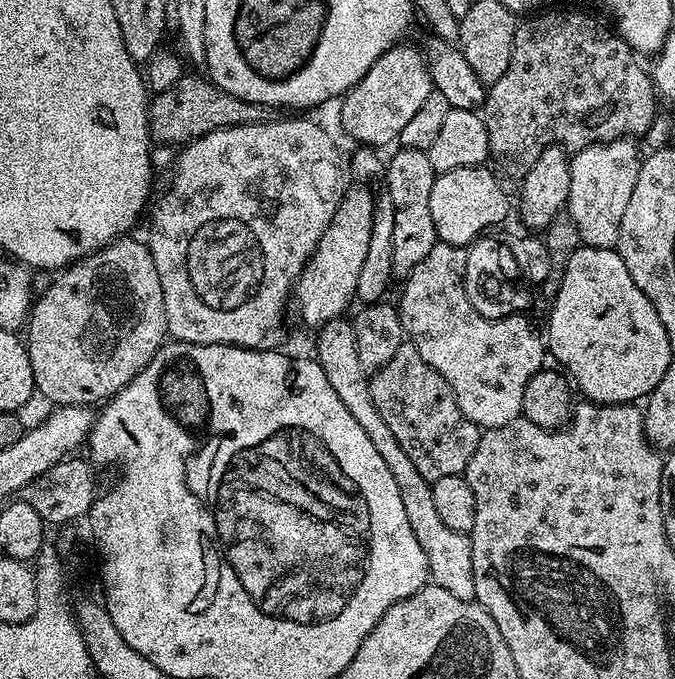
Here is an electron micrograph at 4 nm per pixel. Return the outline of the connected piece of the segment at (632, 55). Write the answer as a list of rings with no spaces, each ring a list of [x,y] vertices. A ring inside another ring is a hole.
[[[541,11],[539,14],[529,15],[527,18],[521,19],[516,25],[516,33],[514,34],[514,46],[510,50],[510,66],[506,66],[506,74],[502,74],[502,78],[498,78],[498,82],[487,85],[486,95],[482,105],[482,115],[484,117],[484,125],[486,126],[486,134],[490,138],[490,156],[494,161],[495,167],[501,173],[509,172],[515,178],[523,178],[530,170],[530,166],[534,166],[534,162],[538,162],[538,154],[542,154],[542,150],[553,146],[563,146],[568,150],[579,150],[588,147],[590,144],[598,144],[609,140],[623,140],[625,138],[637,138],[643,132],[648,132],[652,128],[652,123],[656,120],[656,103],[658,97],[655,89],[652,87],[652,77],[639,64],[637,53],[632,51],[631,46],[621,36],[616,35],[615,31],[603,19],[595,20],[592,16],[587,16],[584,12],[548,12]]]

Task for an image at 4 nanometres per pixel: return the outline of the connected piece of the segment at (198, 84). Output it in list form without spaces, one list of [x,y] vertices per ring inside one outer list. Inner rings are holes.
[[[184,74],[178,84],[157,93],[151,99],[149,121],[155,143],[162,146],[183,146],[188,141],[196,140],[219,128],[259,124],[265,119],[266,109],[261,104],[234,98],[234,94],[226,94],[226,90],[217,88],[211,79],[203,79]]]

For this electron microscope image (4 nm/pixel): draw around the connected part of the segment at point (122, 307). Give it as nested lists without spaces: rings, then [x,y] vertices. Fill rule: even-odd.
[[[121,238],[105,248],[84,256],[75,264],[68,265],[59,273],[60,276],[44,293],[35,297],[32,311],[29,312],[26,321],[26,343],[28,345],[28,357],[30,358],[30,370],[34,374],[36,392],[44,395],[50,400],[53,406],[100,406],[109,398],[123,390],[126,385],[135,378],[141,370],[154,358],[154,354],[165,343],[168,336],[168,323],[166,322],[166,306],[162,298],[162,282],[158,282],[158,266],[154,266],[152,252],[148,249],[143,239],[132,240],[133,238]]]

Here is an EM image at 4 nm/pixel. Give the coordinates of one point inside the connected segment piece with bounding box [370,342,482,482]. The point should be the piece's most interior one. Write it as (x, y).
(416, 402)

